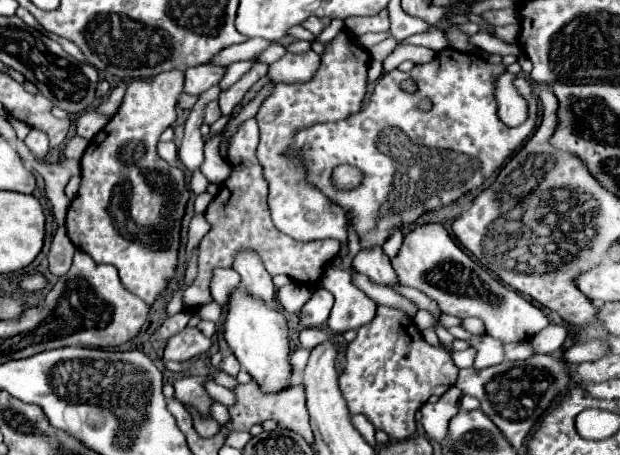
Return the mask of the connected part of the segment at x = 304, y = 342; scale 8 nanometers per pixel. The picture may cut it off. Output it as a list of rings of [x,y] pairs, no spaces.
[[[304,328],[300,330],[300,346],[302,348],[314,348],[316,344],[324,342],[330,338],[330,332],[322,330],[322,328]]]

